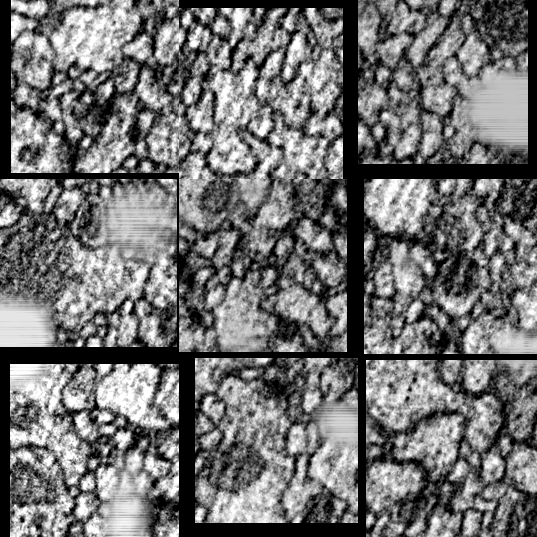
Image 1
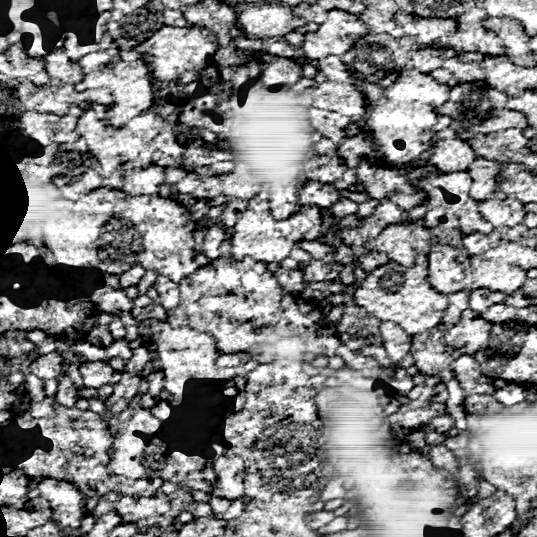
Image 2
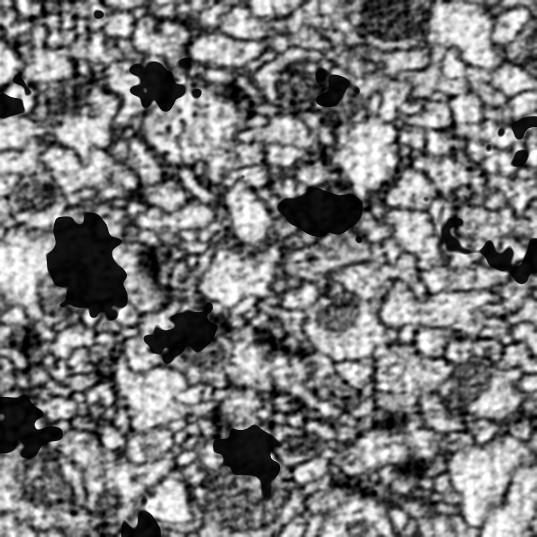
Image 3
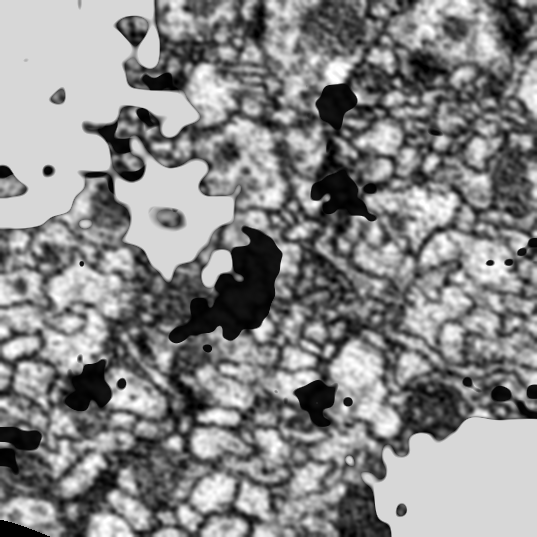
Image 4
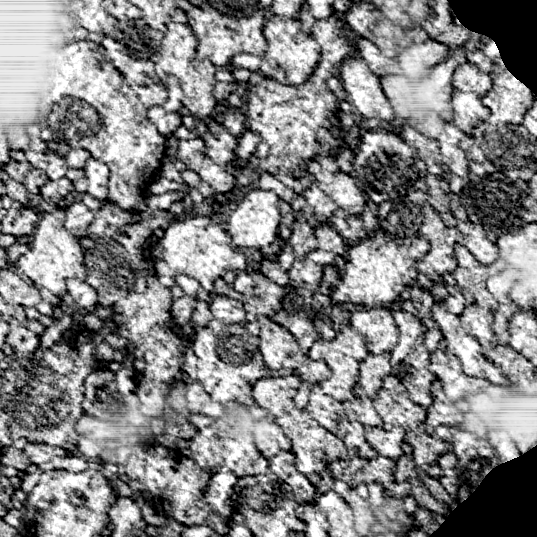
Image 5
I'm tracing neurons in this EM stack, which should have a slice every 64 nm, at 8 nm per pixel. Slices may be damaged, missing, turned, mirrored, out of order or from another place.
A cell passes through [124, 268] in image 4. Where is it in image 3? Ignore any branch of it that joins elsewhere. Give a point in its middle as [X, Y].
[112, 226]

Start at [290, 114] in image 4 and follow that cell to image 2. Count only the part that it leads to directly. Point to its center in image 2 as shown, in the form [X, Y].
[264, 356]

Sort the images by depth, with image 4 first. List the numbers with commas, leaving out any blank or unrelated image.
4, 2, 1, 3, 5

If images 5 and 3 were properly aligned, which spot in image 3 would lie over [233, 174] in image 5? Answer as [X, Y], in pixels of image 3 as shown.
[201, 202]

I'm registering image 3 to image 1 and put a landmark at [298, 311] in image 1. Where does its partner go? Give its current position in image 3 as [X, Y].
[242, 220]

